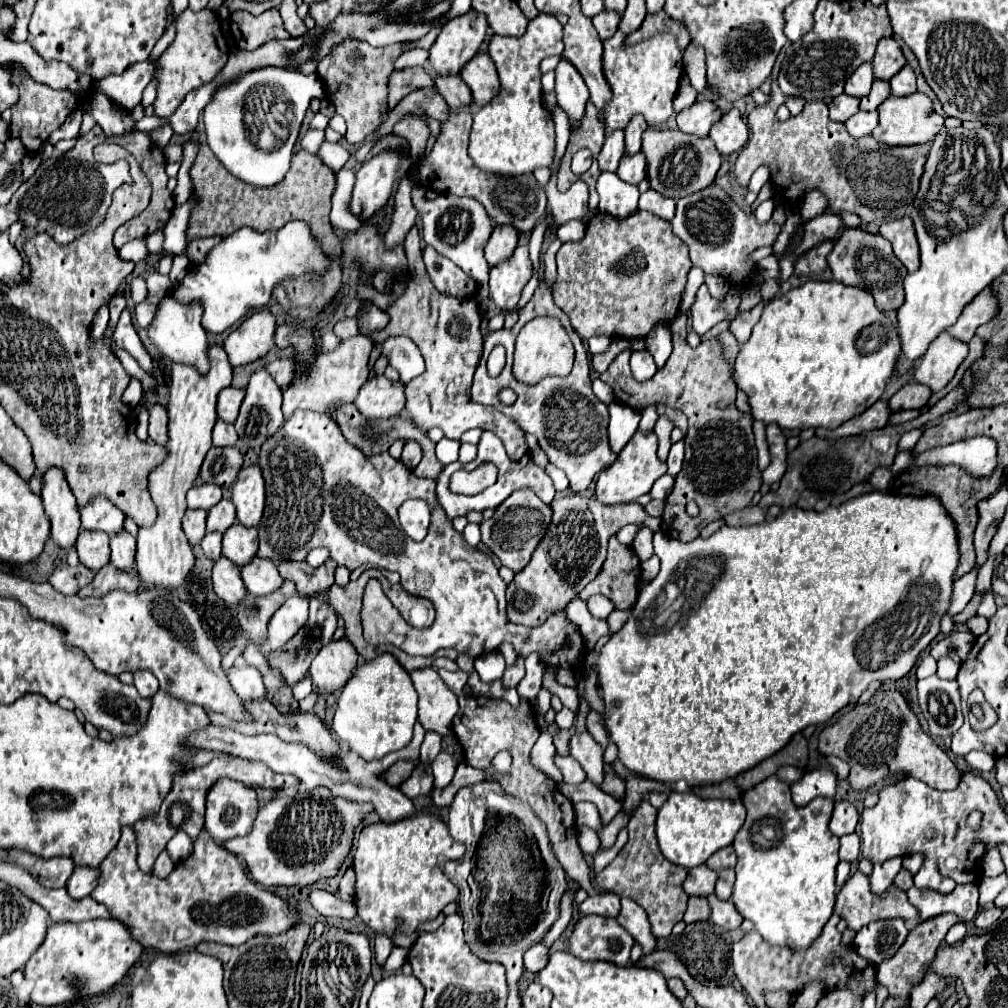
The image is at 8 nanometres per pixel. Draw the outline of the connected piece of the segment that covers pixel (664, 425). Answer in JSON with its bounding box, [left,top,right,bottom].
[654,416,674,460]

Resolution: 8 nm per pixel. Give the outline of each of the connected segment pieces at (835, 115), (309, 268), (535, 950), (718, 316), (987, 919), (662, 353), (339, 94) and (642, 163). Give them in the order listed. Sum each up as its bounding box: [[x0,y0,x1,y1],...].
[[830,94,858,122],[170,222,328,334],[524,944,550,974],[690,284,740,336],[974,908,1002,930],[644,324,672,368],[318,40,404,144],[616,152,646,184]]

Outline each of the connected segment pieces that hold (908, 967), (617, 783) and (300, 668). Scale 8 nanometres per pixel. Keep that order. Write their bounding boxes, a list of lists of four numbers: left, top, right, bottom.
[[876,914,960,998],[600,764,624,800],[266,598,336,686]]

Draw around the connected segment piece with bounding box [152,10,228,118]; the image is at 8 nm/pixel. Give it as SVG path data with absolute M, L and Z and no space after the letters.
M184 10L178 18L176 28L178 28L176 40L160 56L160 60L156 64L154 80L158 82L158 88L156 88L156 100L152 106L154 106L154 116L158 116L158 118L172 116L174 110L182 104L184 96L188 92L212 82L222 72L222 68L228 60L228 50L225 51L218 46L218 40L222 36L220 22L218 22L216 14L212 14L210 10L200 10L200 12Z

